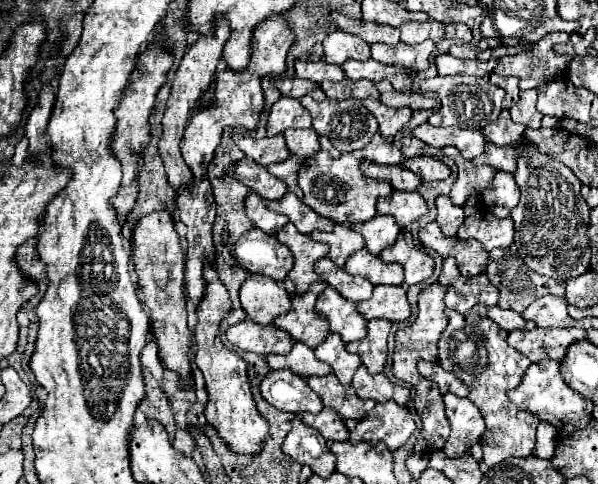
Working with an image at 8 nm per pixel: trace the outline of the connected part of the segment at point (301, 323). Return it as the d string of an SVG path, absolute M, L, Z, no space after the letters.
M315 283L305 295L293 295L293 309L273 321L273 325L287 331L293 341L301 341L311 349L321 345L329 333L327 321L315 315L315 301L323 287L325 283Z

